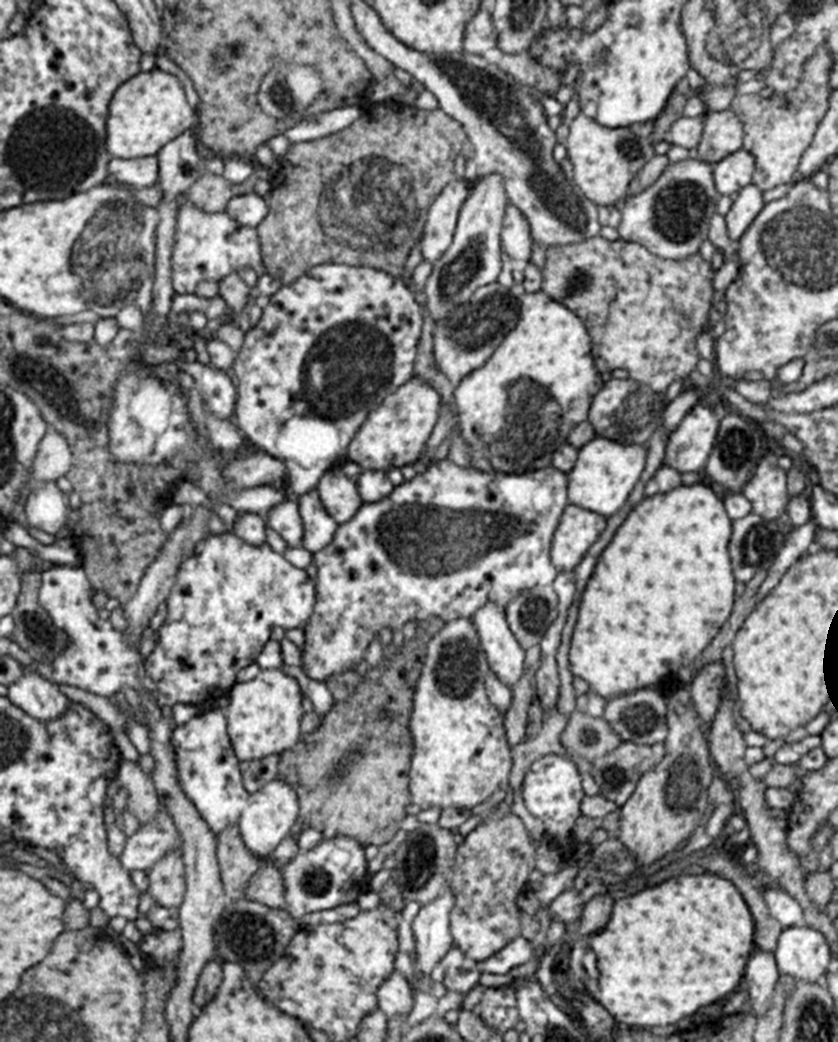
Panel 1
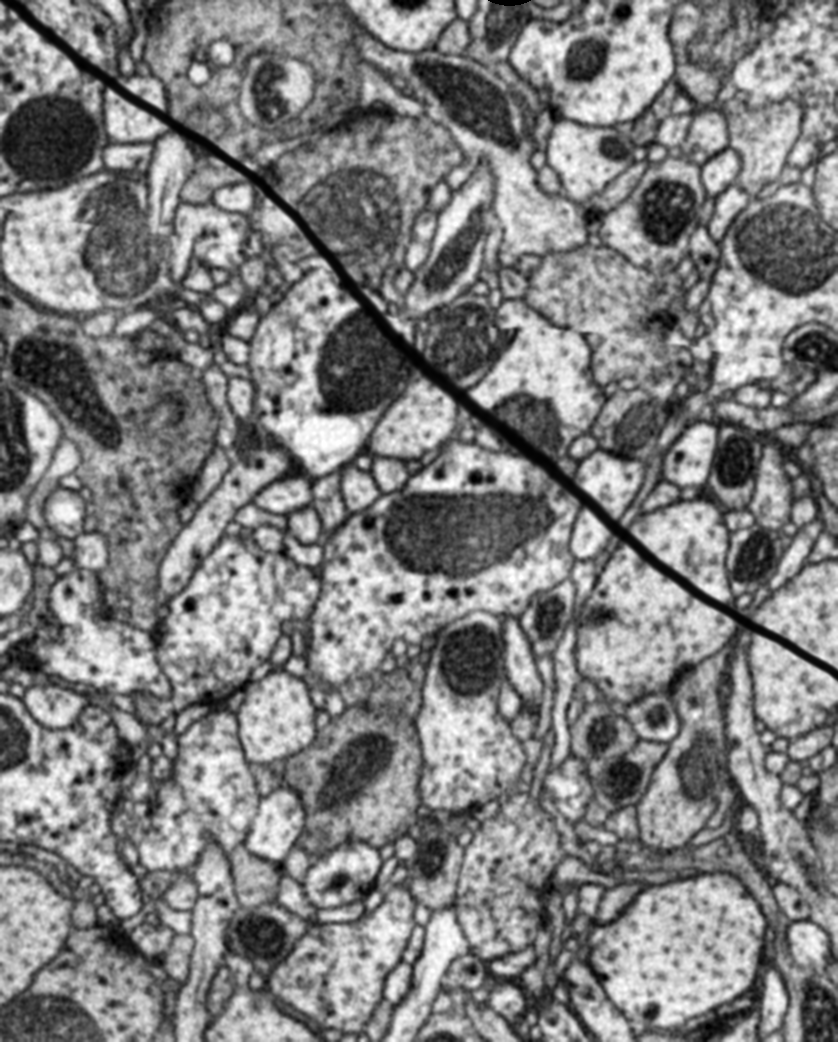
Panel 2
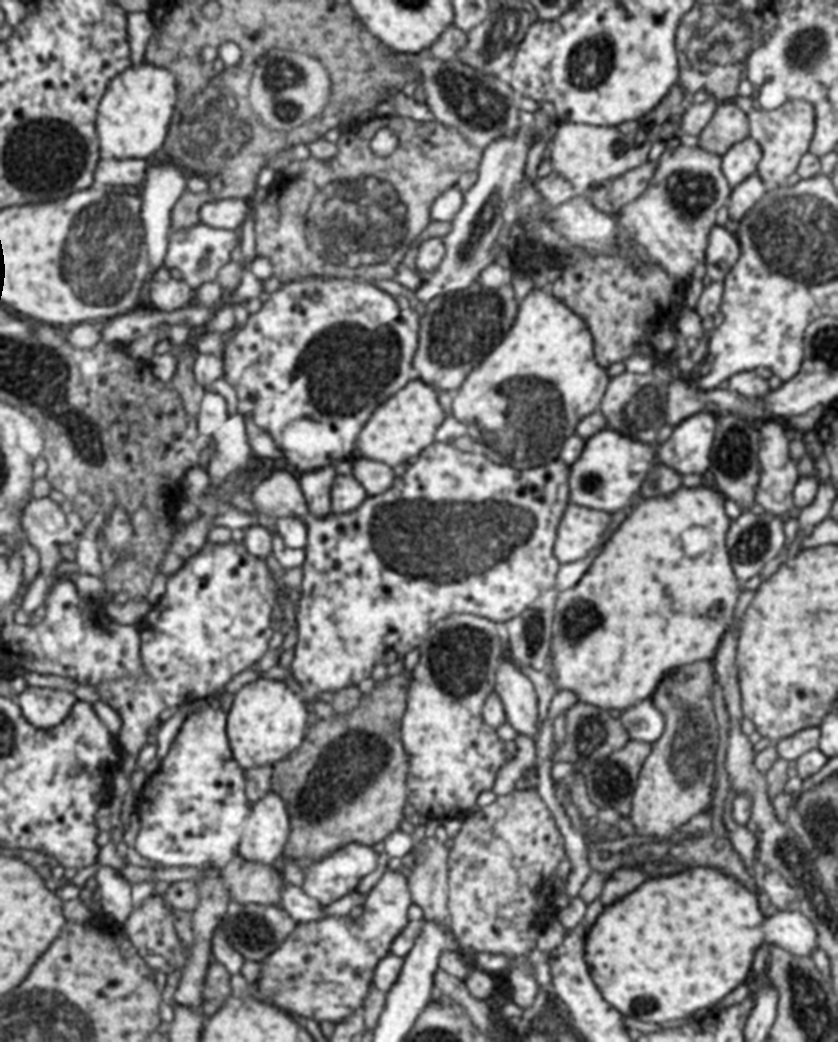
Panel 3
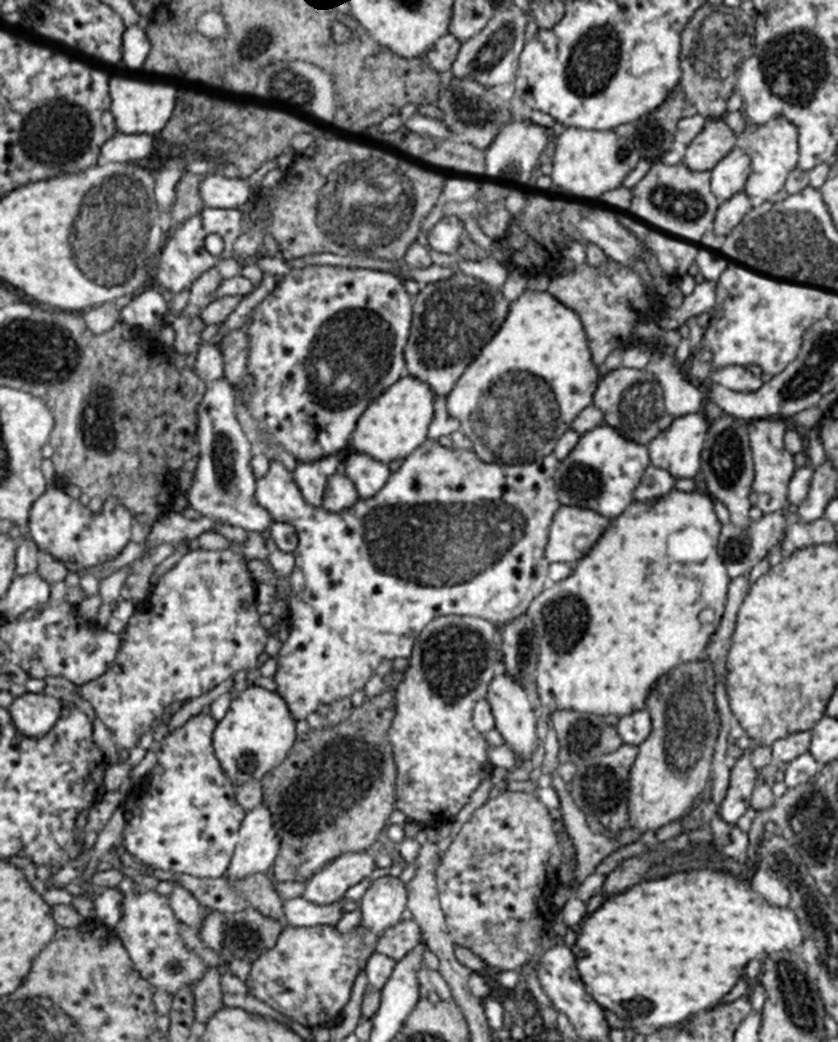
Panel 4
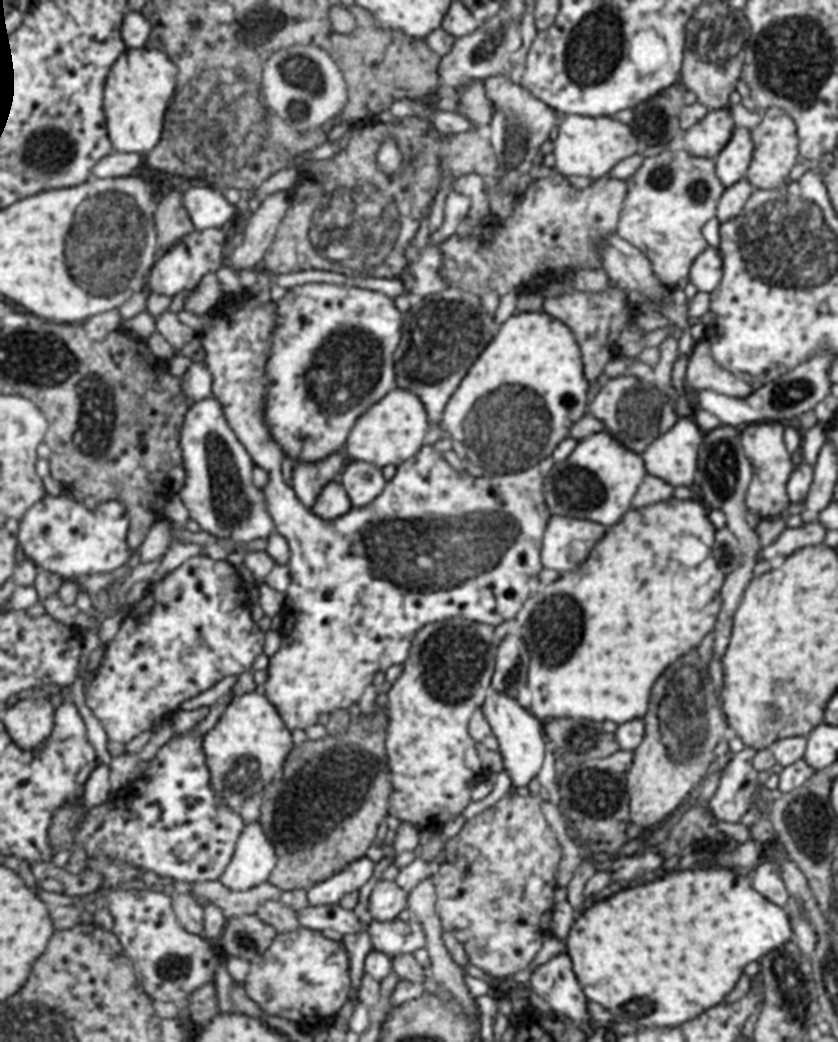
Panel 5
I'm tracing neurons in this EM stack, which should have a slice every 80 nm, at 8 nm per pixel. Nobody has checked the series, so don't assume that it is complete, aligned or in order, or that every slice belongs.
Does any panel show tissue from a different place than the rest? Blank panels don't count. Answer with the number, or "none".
none

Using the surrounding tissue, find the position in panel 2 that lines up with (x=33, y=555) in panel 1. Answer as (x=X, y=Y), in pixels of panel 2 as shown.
(x=46, y=553)

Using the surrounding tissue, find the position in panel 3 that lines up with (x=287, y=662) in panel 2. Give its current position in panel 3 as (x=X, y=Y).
(x=279, y=660)

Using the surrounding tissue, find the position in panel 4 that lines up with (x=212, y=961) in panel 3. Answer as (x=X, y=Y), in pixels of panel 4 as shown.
(x=205, y=965)

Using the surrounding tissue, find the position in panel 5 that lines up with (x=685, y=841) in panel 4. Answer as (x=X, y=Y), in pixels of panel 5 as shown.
(x=684, y=844)

